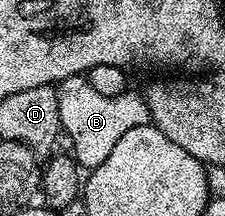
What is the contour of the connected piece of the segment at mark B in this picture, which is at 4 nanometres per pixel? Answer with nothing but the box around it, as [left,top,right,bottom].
[56,75,149,170]

